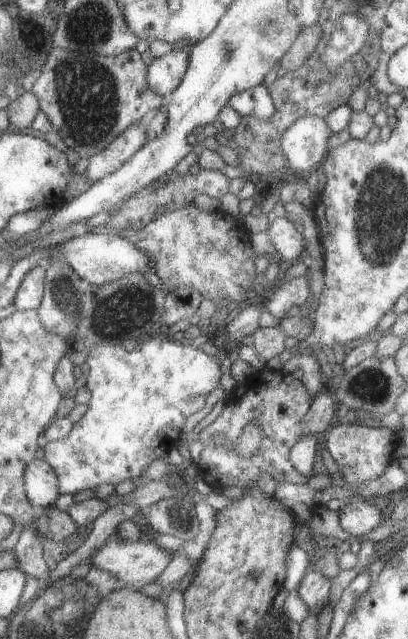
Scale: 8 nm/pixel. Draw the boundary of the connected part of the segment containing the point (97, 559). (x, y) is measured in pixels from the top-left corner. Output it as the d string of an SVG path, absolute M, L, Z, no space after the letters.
M116 537L113 541L107 539L97 551L94 551L88 563L96 569L112 573L119 581L123 581L126 587L140 590L157 579L157 575L165 569L171 558L170 552L161 549L150 539L141 538L135 542L127 542Z

